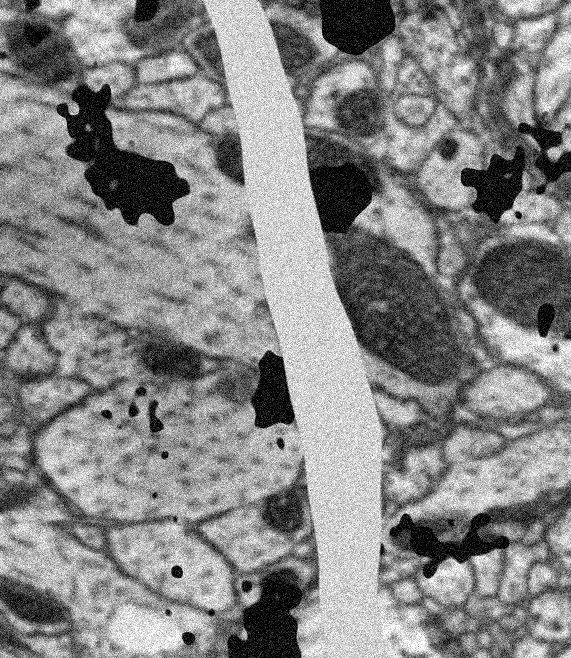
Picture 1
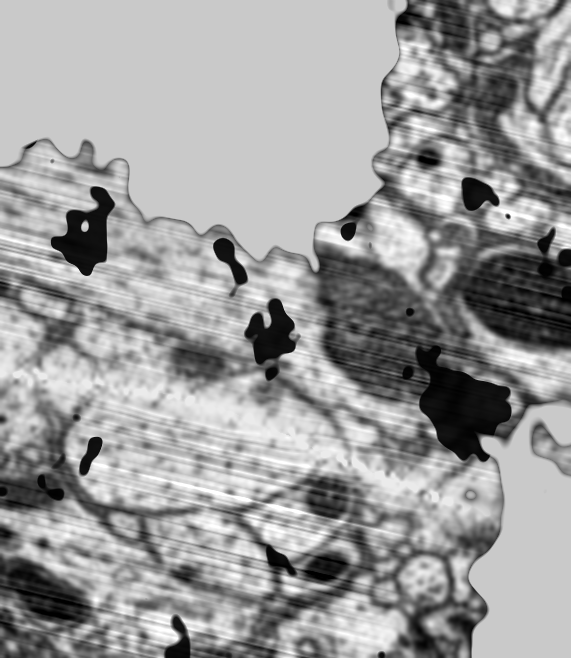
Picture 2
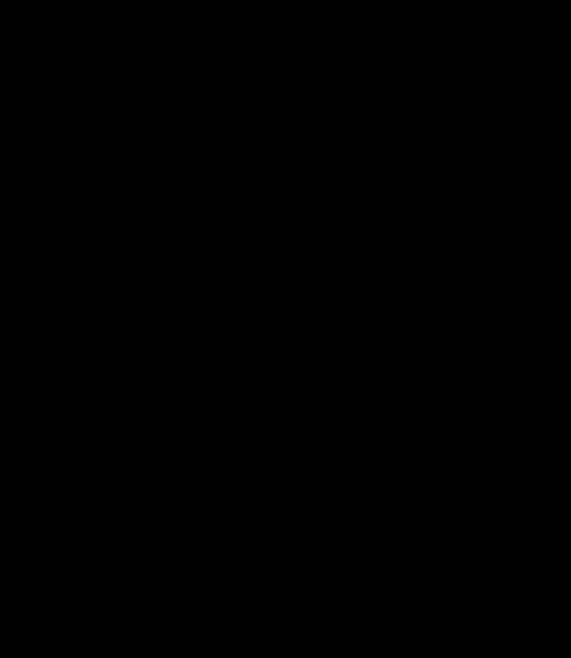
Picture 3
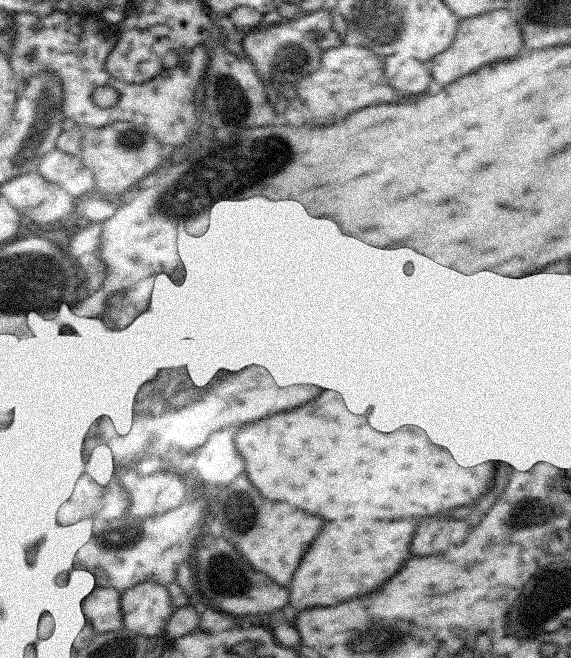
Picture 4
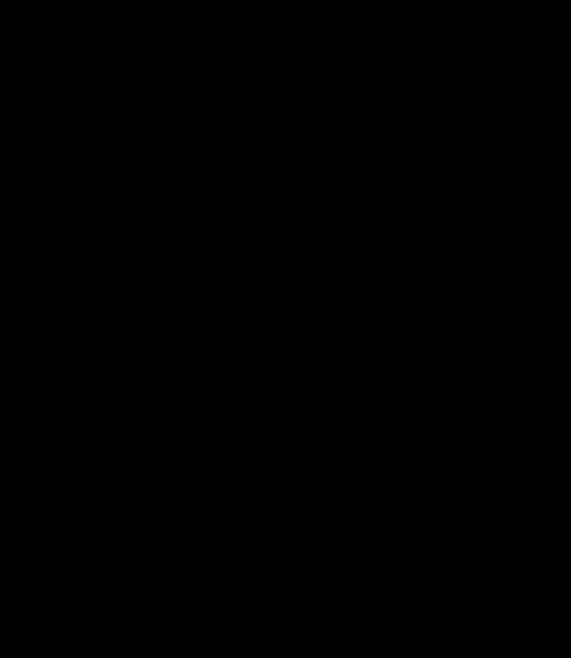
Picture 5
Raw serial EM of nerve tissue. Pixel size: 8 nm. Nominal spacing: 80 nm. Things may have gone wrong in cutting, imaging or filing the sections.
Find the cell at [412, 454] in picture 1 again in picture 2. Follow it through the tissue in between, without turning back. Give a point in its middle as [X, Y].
[433, 529]

